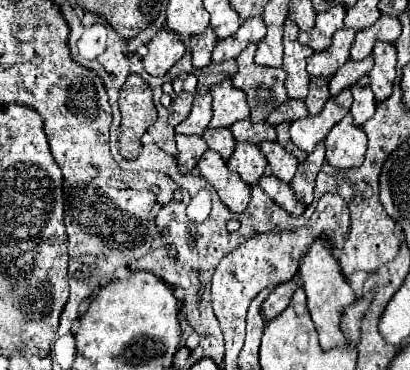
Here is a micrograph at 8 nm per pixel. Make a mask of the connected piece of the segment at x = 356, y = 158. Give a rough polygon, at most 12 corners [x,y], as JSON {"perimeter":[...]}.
{"perimeter":[[347,114],[325,138],[327,162],[359,166],[365,158],[363,128]]}

